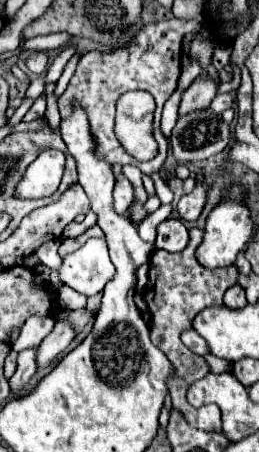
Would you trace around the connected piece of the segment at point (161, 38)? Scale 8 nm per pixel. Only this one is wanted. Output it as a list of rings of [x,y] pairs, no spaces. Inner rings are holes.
[[[196,17],[192,21],[182,21],[182,19],[166,19],[166,21],[158,21],[158,23],[148,23],[146,27],[142,27],[142,31],[134,37],[134,41],[126,47],[126,49],[116,49],[112,53],[100,53],[100,51],[92,51],[86,53],[78,67],[76,73],[68,85],[68,93],[62,93],[58,97],[58,109],[60,109],[60,117],[66,119],[72,111],[74,111],[74,103],[78,103],[84,113],[88,115],[88,123],[92,129],[92,137],[96,143],[96,157],[110,163],[110,165],[136,165],[144,175],[152,175],[156,173],[164,161],[166,161],[166,139],[160,133],[160,113],[162,113],[162,105],[166,103],[166,99],[174,93],[180,71],[182,71],[182,37],[186,33],[198,33],[202,25],[202,17]],[[132,89],[144,89],[148,93],[152,93],[152,97],[156,99],[156,143],[158,143],[158,155],[146,163],[136,161],[134,157],[130,157],[120,143],[116,141],[112,127],[114,127],[116,114],[116,101],[119,97]]]

